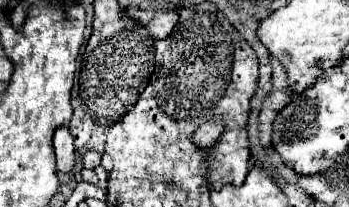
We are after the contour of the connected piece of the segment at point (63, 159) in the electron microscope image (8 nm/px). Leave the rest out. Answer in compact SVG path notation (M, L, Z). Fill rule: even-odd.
M59 127L53 137L53 147L57 155L57 171L71 173L75 167L75 147L73 147L73 135L67 127Z

